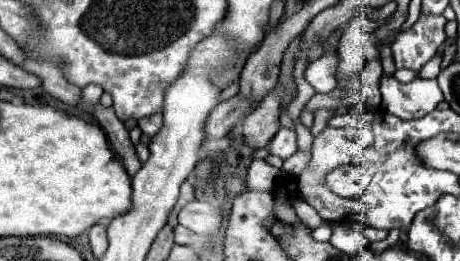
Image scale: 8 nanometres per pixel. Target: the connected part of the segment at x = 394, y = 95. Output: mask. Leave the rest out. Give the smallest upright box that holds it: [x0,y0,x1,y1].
[380,74,444,120]

